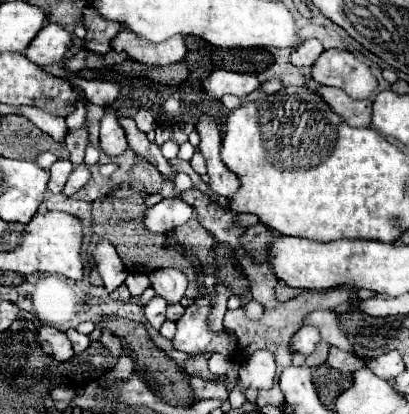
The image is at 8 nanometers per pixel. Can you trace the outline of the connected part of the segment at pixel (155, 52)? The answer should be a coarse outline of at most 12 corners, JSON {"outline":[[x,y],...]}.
{"outline":[[123,29],[111,49],[151,67],[177,63],[187,53],[183,35],[149,43]]}

